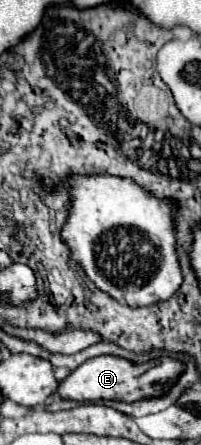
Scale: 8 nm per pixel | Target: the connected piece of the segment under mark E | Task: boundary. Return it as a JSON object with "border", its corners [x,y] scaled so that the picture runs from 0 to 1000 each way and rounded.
{"border":[[[478,800],[428,809],[398,827],[378,827],[328,854],[308,854],[289,881],[308,894],[348,894],[378,903],[468,903],[468,899],[587,899],[587,903],[687,903],[726,894],[816,890],[915,840],[915,818],[876,804],[816,800],[756,813],[657,813],[607,800]]]}

